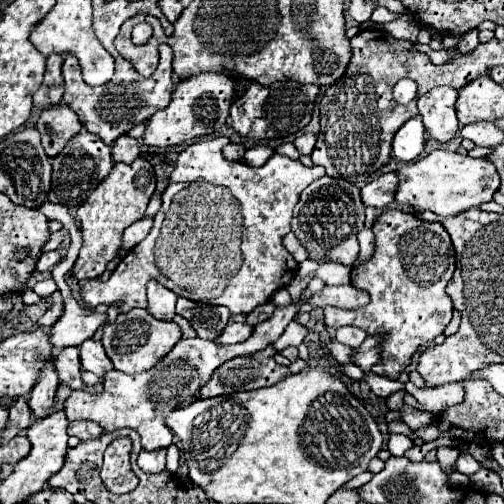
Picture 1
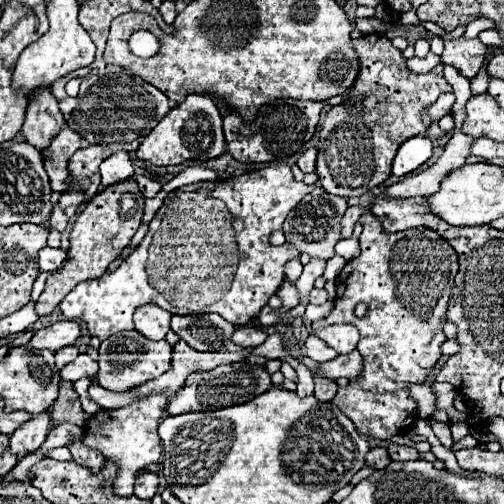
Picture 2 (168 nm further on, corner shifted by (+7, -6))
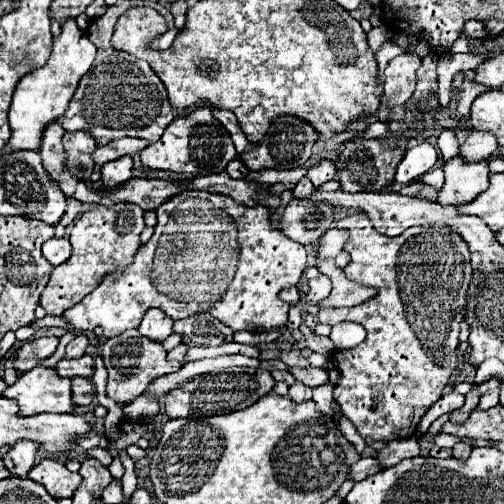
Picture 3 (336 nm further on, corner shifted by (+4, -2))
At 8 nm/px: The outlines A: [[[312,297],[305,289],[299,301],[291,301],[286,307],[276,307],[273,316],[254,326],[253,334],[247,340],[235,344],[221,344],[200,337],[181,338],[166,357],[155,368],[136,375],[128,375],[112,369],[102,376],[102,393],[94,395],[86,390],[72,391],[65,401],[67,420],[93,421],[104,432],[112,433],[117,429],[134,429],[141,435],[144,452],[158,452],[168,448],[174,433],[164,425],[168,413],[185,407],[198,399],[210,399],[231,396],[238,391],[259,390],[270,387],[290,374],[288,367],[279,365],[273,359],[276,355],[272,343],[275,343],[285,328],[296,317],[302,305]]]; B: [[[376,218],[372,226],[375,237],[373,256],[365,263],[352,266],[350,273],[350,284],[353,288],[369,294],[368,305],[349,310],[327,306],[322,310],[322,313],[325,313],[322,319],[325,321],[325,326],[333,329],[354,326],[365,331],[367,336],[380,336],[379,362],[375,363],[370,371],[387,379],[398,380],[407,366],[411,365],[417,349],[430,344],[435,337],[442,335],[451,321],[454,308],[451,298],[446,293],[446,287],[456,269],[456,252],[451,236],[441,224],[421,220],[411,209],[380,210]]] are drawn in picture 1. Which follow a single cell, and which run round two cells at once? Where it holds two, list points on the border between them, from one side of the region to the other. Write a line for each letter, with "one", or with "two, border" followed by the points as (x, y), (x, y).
A: two, border (271, 345), (223, 362), (198, 389), (197, 397)
B: one

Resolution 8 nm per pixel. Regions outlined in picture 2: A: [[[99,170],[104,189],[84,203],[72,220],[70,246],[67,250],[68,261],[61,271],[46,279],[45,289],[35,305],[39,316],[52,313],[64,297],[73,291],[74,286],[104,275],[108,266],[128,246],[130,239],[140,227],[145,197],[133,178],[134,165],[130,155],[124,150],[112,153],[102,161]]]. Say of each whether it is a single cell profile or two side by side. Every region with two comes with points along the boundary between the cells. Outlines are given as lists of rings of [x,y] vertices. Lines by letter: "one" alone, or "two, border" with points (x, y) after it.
A: two, border (132, 178), (129, 177), (122, 181), (113, 182), (104, 187)

